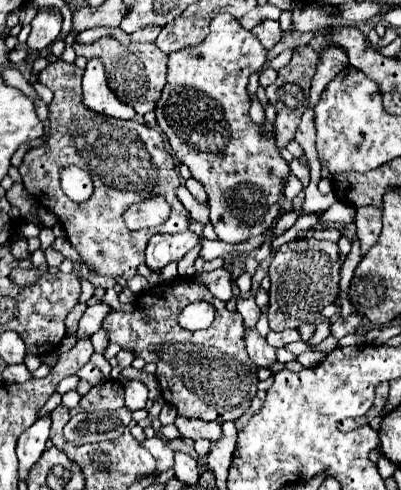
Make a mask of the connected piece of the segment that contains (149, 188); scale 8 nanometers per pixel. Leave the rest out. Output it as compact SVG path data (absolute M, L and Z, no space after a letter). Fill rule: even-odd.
M56 60L40 72L40 82L54 92L48 106L52 134L44 146L32 148L24 156L18 170L30 196L58 216L66 238L90 268L102 276L124 276L130 280L136 274L136 268L144 262L148 238L156 232L182 232L188 228L190 218L176 196L180 178L174 158L164 148L162 134L146 122L110 118L82 106L82 74L82 68L64 60ZM70 164L84 168L94 180L94 192L86 202L72 202L60 188L60 174ZM154 196L162 196L170 204L168 220L152 230L128 230L124 212L132 204Z

